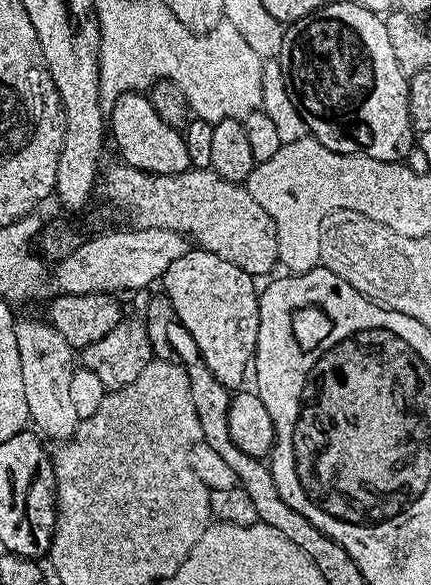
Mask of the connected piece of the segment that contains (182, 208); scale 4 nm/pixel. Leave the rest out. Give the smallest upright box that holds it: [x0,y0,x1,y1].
[104,165,280,276]

